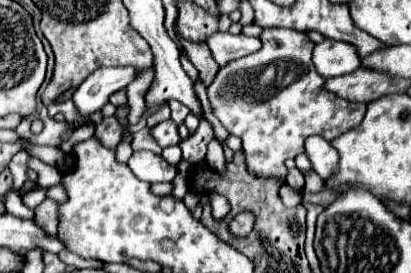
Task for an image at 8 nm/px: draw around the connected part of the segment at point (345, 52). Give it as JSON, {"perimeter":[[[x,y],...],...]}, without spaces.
{"perimeter":[[[328,38],[322,44],[316,44],[312,60],[316,70],[324,78],[342,76],[354,72],[360,66],[358,50],[352,44],[340,40],[328,40]]]}

